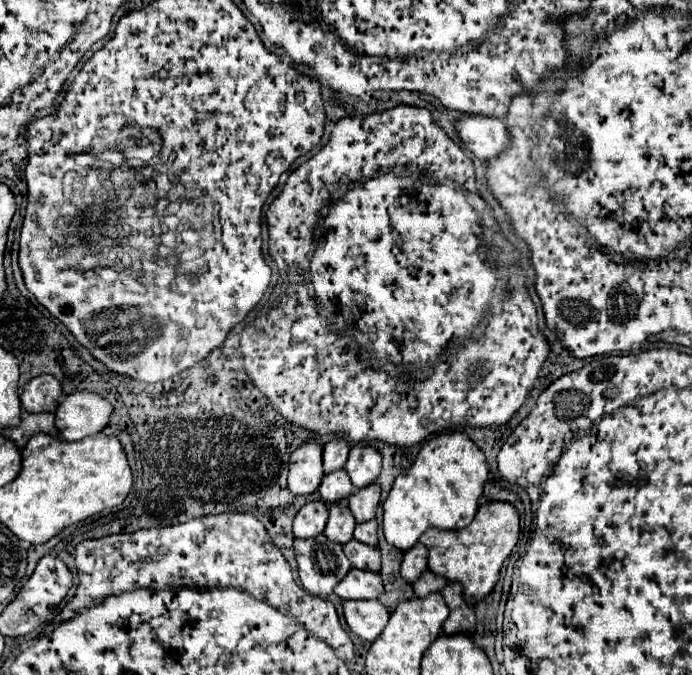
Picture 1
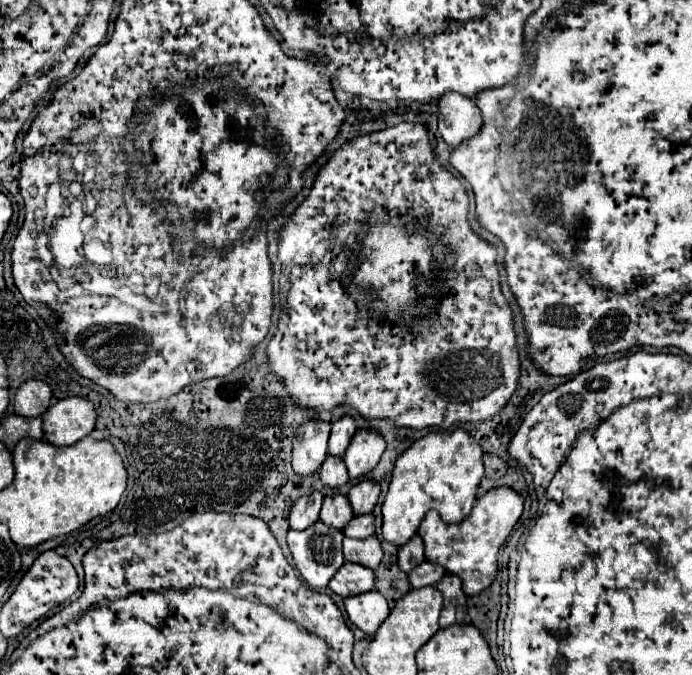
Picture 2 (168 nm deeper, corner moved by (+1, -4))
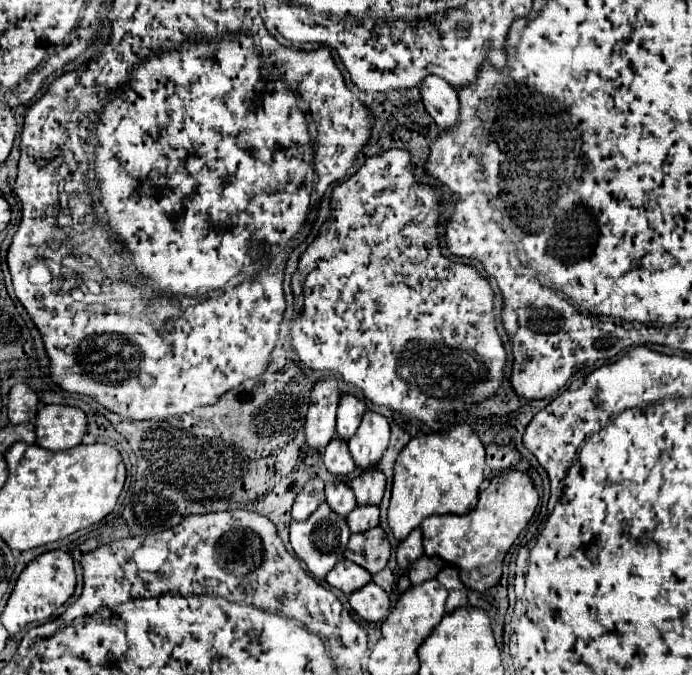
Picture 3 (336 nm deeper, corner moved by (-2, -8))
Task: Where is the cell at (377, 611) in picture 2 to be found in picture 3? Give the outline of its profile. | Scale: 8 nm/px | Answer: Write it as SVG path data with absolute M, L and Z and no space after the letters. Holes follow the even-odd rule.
M369 582L363 588L359 588L357 592L353 592L349 596L349 604L367 622L379 622L391 610L387 592L383 588L379 588L375 582Z

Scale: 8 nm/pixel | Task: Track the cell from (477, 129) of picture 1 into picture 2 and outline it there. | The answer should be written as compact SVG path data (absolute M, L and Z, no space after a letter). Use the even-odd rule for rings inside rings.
M448 92L440 98L438 102L438 130L442 134L442 138L452 146L460 146L464 140L470 140L472 136L476 136L480 132L480 128L484 126L484 118L480 108L474 104L474 100L460 96L456 92Z

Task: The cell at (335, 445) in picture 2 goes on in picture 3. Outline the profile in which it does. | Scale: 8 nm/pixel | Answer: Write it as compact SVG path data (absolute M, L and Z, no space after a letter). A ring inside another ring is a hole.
M353 394L341 396L339 408L337 408L337 436L343 440L349 440L359 428L363 412L365 412L365 402L361 402L357 396Z

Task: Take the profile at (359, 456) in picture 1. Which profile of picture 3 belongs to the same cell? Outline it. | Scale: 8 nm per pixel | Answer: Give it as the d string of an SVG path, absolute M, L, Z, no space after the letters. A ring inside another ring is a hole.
M365 410L363 420L349 440L349 450L355 464L363 470L377 464L389 444L389 422L385 416Z

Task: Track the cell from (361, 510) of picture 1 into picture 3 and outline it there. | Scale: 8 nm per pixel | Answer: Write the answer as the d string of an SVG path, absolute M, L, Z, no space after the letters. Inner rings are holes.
M377 468L361 472L351 480L351 488L359 504L379 504L385 492L385 474Z

